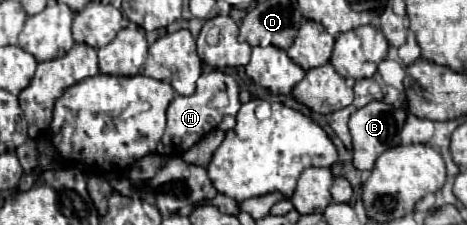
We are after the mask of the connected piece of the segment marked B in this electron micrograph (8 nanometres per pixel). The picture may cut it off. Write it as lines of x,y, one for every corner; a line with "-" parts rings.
369,102
361,110
357,110
349,120
349,130
353,136
353,164
357,170
371,170
377,156
385,150
401,144
401,128
405,124
407,112
401,108
395,108
385,102

